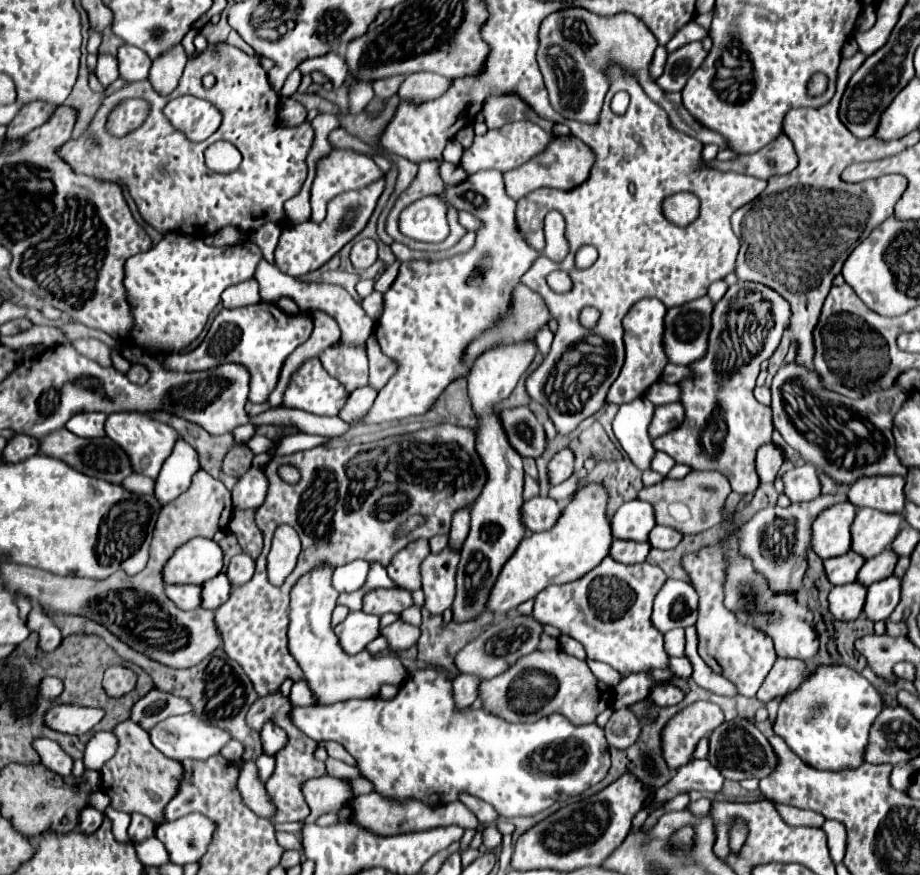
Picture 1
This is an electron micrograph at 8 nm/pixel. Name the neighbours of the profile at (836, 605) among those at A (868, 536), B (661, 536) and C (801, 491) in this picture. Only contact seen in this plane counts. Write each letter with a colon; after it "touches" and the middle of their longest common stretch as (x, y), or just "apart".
A: apart
B: apart
C: apart

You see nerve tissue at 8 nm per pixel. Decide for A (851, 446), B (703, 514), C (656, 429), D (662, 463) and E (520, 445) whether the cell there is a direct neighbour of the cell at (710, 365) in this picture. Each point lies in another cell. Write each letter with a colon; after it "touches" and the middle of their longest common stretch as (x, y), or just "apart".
A: touches (771, 417)
B: touches (717, 472)
C: touches (677, 425)
D: touches (668, 454)
E: apart

